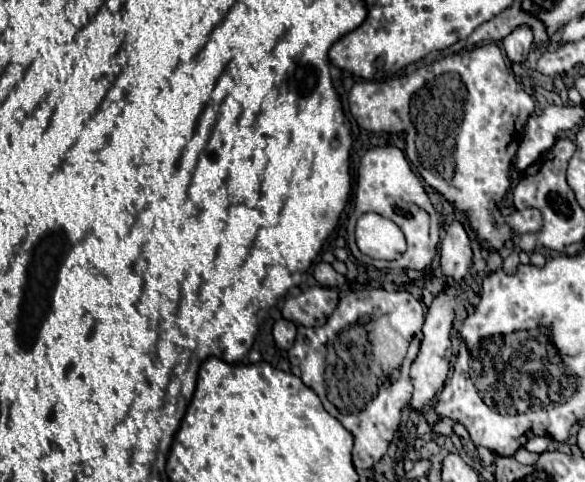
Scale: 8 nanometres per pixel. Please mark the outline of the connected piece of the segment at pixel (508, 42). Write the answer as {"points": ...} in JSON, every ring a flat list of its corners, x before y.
{"points":[[517,27,511,35,503,39,503,49,511,63,523,63,531,51,533,45,533,35,529,27]]}

